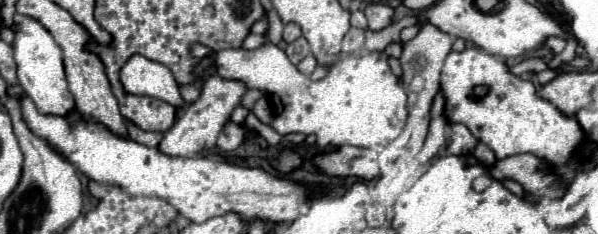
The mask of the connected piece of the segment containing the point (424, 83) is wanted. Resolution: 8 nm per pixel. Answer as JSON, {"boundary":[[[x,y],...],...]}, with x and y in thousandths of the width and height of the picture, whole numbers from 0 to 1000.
{"boundary":[[[711,94],[711,103],[704,103],[704,137],[674,197],[674,231],[671,231],[667,265],[671,265],[671,291],[674,291],[674,333],[671,333],[674,376],[684,410],[681,462],[684,462],[687,504],[681,504],[677,556],[671,573],[671,607],[681,607],[681,632],[687,632],[691,650],[701,650],[707,607],[711,607],[711,564],[717,547],[721,436],[724,436],[724,410],[734,385],[734,308],[737,308],[741,256],[754,222],[754,188],[758,188],[754,154],[734,137],[727,111]]]}

